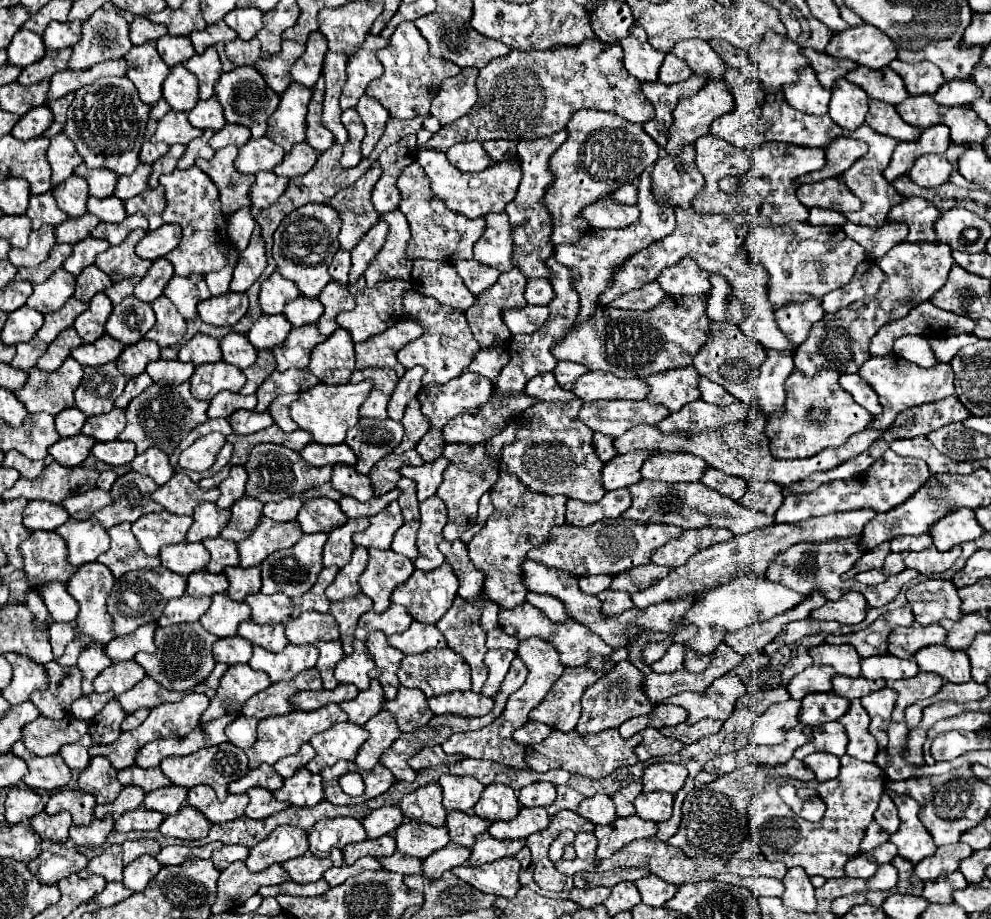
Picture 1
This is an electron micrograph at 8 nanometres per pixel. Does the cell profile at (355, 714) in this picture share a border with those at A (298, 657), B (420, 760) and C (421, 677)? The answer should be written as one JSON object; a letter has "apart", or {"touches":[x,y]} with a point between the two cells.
{"A":"apart","B":"apart","C":"apart"}

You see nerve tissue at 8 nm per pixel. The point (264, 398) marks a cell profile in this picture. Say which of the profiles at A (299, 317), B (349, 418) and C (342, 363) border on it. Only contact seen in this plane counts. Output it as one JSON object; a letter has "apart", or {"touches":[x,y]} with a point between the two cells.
{"A":"apart","B":{"touches":[309,388]},"C":{"touches":[313,374]}}

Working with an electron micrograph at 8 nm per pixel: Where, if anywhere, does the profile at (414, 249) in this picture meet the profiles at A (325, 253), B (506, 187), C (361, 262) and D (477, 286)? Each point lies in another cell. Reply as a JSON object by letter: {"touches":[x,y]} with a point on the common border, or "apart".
{"A":"apart","B":{"touches":[442,200]},"C":"apart","D":{"touches":[462,259]}}

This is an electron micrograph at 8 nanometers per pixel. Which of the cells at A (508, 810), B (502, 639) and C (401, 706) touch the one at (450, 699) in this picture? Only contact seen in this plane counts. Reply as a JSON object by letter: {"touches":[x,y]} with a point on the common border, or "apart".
{"A":"apart","B":"apart","C":{"touches":[428,706]}}

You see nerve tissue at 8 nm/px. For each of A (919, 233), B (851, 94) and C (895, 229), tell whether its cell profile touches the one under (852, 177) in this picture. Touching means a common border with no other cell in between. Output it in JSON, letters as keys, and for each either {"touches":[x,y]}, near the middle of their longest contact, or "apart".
{"A":{"touches":[891,208]},"B":{"touches":[855,128]},"C":{"touches":[866,225]}}

